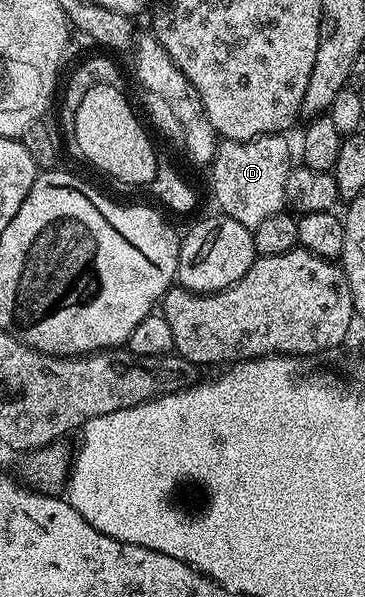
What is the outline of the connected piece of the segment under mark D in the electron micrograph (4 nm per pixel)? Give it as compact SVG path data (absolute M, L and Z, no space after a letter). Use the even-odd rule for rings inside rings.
M283 134L258 136L255 140L223 140L209 165L211 192L222 215L254 230L265 218L284 211L285 178L291 173L291 148Z

